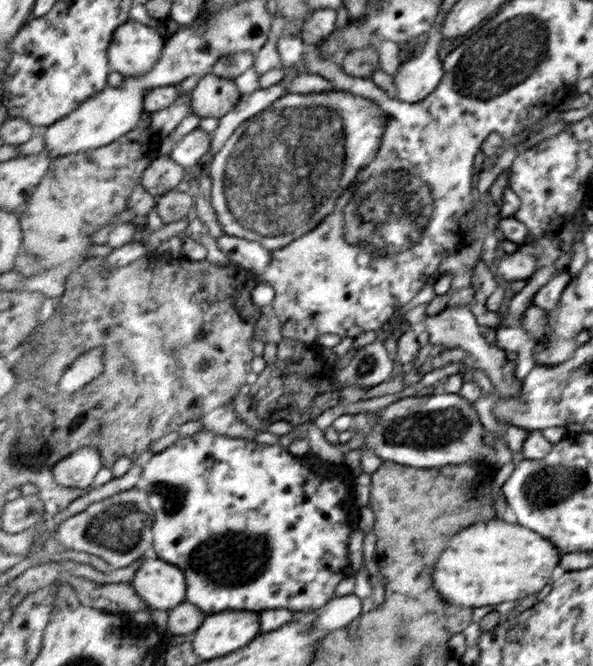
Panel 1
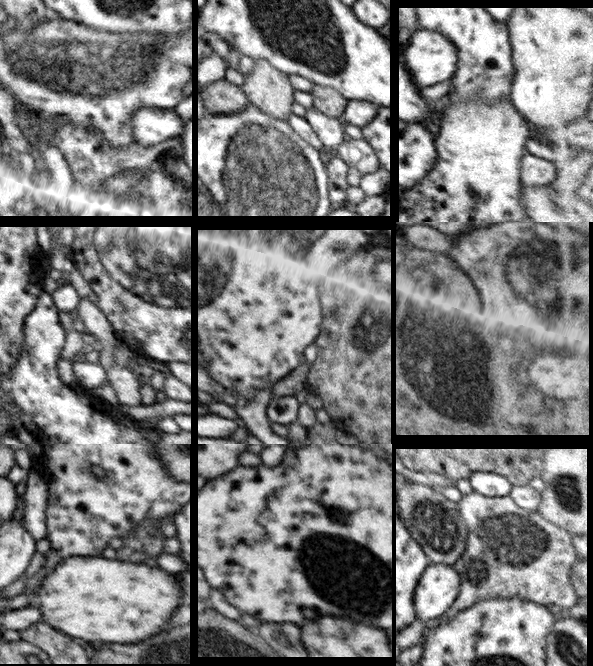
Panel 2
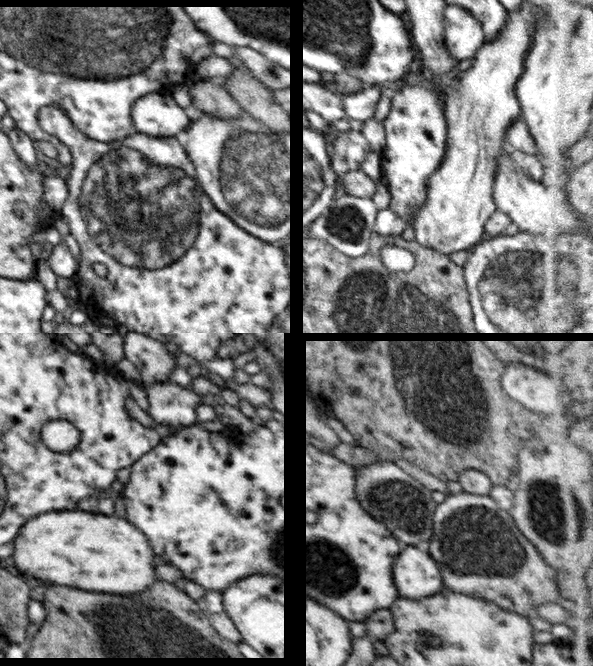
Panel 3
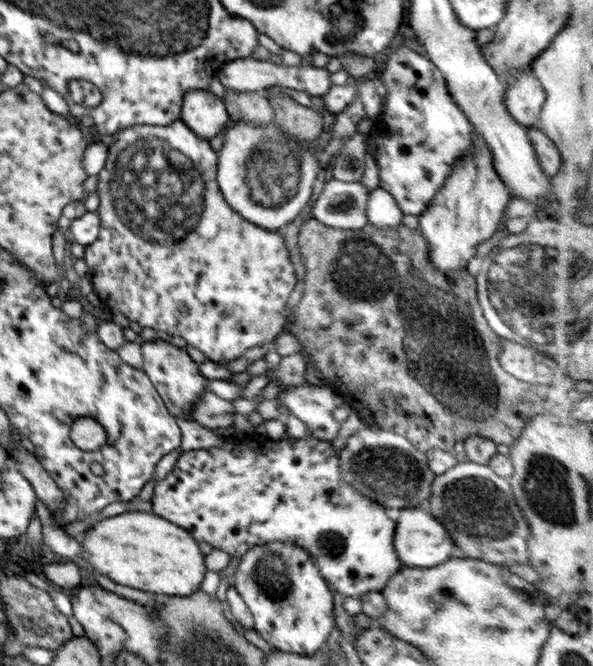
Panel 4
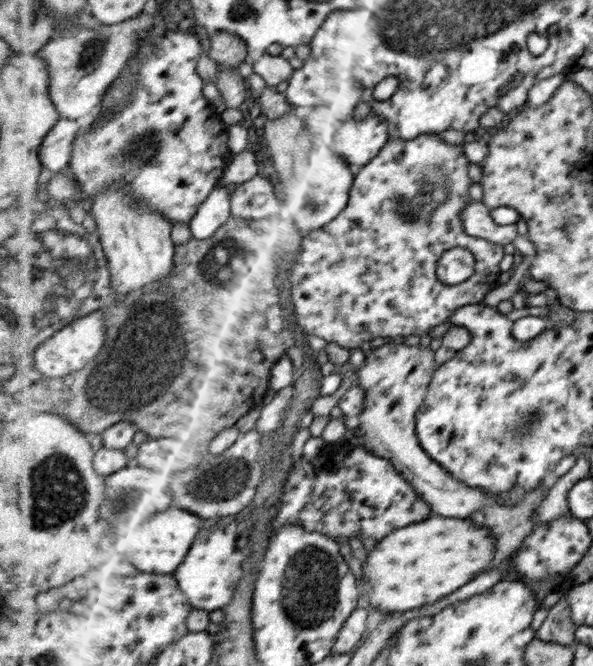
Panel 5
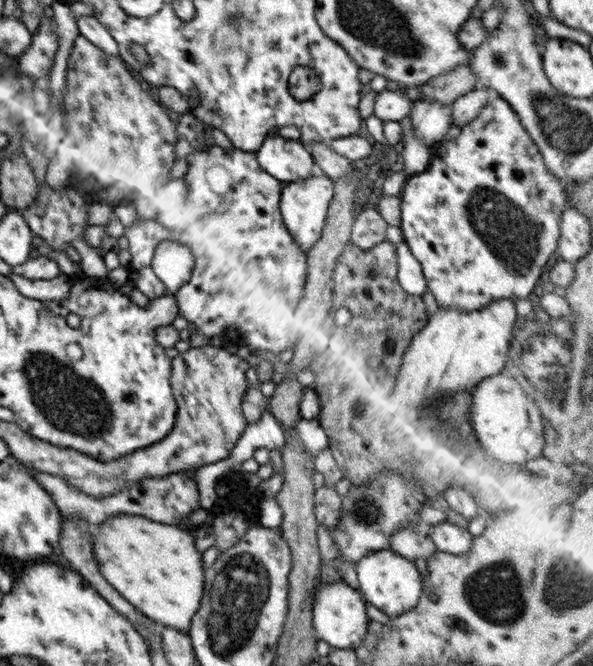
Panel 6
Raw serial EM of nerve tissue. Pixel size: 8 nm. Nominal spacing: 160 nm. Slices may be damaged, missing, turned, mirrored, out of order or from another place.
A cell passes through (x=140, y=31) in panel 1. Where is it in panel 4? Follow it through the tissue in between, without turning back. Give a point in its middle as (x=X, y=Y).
(x=480, y=1)

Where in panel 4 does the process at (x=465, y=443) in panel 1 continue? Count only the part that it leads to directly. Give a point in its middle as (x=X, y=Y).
(x=211, y=412)

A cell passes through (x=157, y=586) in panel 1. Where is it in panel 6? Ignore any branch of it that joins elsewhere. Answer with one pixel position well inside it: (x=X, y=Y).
(x=391, y=582)

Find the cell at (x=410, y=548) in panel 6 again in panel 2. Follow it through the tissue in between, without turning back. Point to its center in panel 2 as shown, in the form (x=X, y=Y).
(x=510, y=552)

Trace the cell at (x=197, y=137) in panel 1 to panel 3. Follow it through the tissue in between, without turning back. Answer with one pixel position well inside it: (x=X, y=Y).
(x=314, y=97)

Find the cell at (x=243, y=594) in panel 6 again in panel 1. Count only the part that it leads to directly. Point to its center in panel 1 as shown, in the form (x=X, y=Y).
(x=220, y=634)

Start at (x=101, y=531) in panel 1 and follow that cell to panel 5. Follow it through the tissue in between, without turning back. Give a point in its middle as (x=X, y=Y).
(x=222, y=486)

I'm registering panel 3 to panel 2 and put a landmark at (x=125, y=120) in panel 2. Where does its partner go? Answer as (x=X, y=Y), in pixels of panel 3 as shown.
(x=111, y=99)

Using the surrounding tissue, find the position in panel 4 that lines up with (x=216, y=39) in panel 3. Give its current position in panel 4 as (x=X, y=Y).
(x=244, y=26)

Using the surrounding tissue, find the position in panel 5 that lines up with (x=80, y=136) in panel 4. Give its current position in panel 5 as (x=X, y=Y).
(x=508, y=141)

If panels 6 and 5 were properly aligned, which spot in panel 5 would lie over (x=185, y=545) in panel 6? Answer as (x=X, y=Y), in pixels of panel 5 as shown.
(x=374, y=540)

